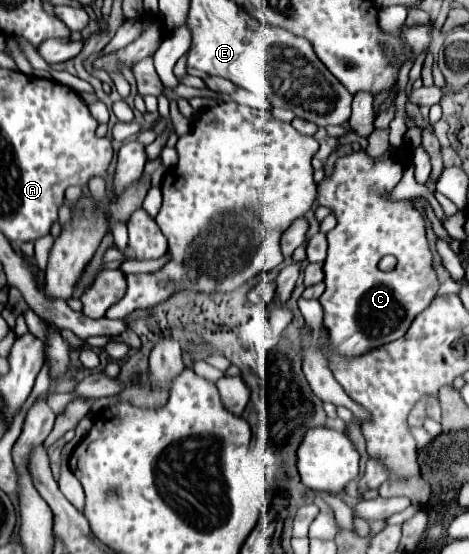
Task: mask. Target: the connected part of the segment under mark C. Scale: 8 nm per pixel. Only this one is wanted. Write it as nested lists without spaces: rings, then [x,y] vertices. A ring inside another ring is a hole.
[[[356,151],[348,157],[338,159],[334,175],[326,177],[318,185],[318,203],[330,207],[338,219],[338,225],[326,235],[328,237],[328,257],[324,263],[326,291],[320,297],[320,303],[324,307],[324,323],[330,329],[330,349],[340,357],[360,357],[376,347],[382,347],[390,341],[404,337],[408,327],[412,325],[412,319],[416,319],[416,315],[420,315],[420,311],[424,311],[438,293],[440,283],[436,279],[436,271],[432,269],[432,253],[428,249],[422,215],[414,209],[414,203],[410,199],[388,203],[382,197],[384,193],[392,191],[396,183],[402,179],[404,171],[402,161],[404,161],[402,151],[378,163],[374,163],[374,159],[366,155],[366,151]],[[384,255],[394,255],[398,259],[394,271],[386,273],[378,269],[378,261]]]

